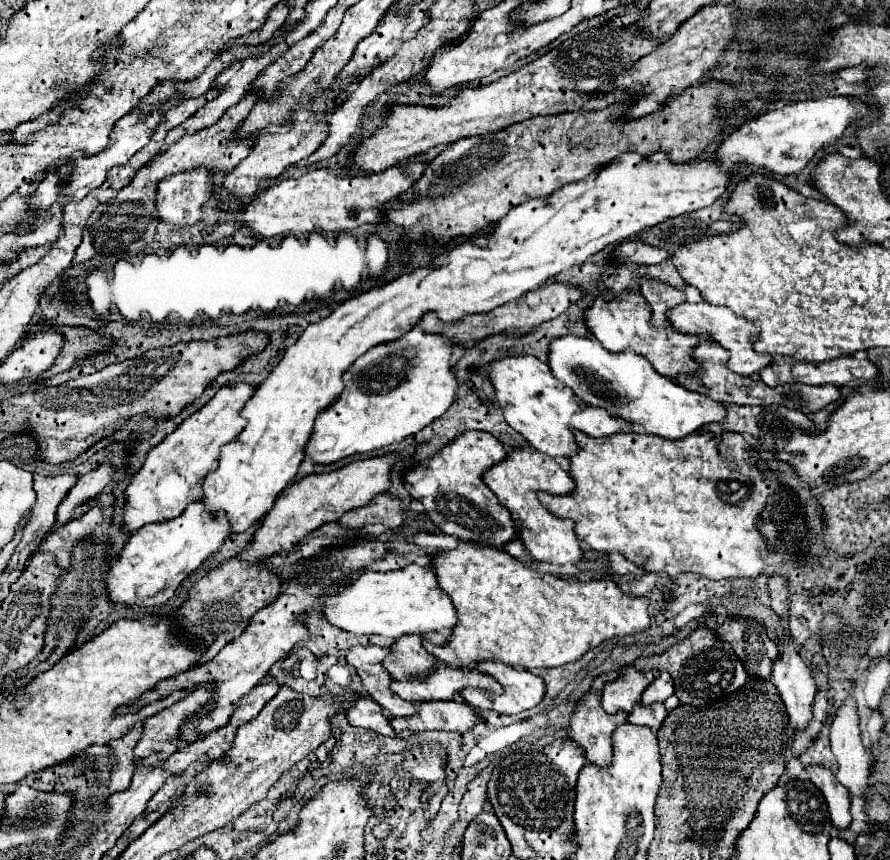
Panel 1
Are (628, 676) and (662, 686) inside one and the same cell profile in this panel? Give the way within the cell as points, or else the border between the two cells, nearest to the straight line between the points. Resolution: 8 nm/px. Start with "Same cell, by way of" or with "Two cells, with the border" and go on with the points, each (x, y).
Two cells, with the border (640, 704), (641, 695), (643, 694), (643, 691), (646, 691), (647, 687), (649, 687), (649, 685), (651, 685), (651, 683), (656, 679), (656, 675)

